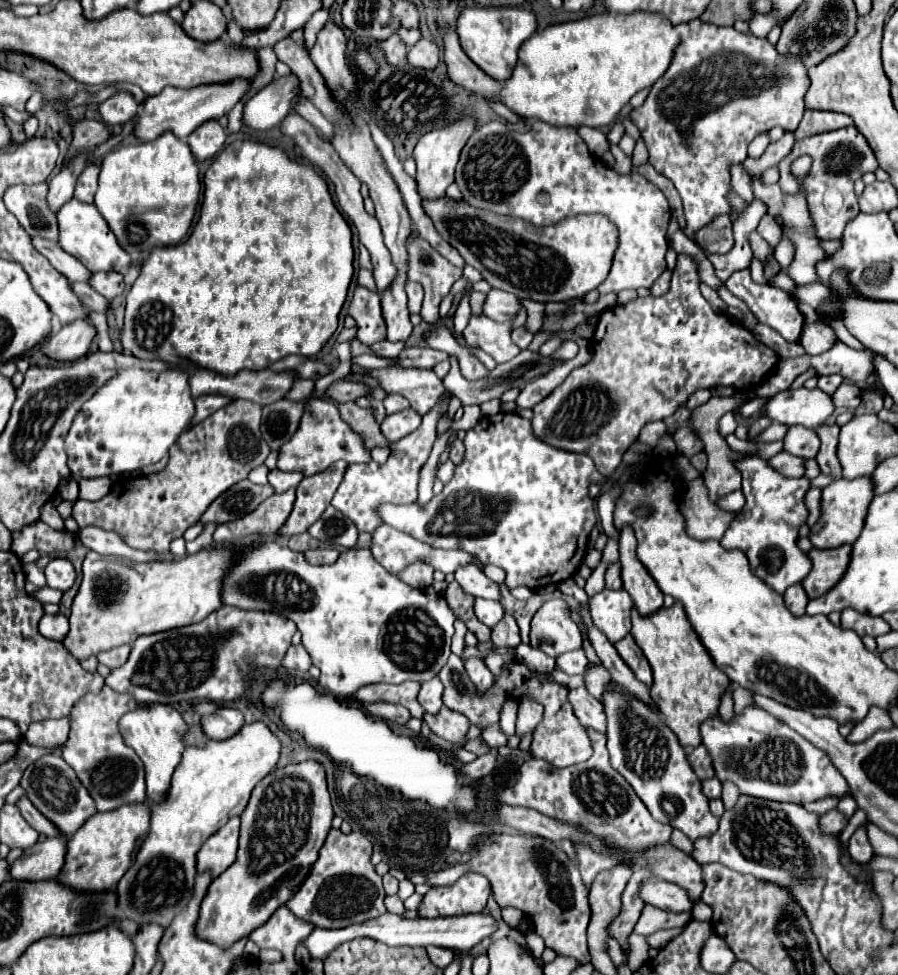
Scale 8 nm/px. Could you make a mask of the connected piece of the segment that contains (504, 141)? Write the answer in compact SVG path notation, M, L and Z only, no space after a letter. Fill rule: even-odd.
M490 120L468 138L456 166L456 184L462 200L470 206L524 218L534 226L552 226L578 214L608 216L620 232L620 242L612 270L598 288L600 294L650 288L666 270L666 230L670 222L666 196L644 176L636 172L622 176L592 156L576 128L534 122L530 132L520 134L508 130L500 120Z

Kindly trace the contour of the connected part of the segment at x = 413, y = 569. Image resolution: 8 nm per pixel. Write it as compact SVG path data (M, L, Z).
M424 564L408 566L408 570L404 570L404 574L400 574L400 580L408 582L408 586L426 588L432 582L432 570L430 570L430 566L424 566Z

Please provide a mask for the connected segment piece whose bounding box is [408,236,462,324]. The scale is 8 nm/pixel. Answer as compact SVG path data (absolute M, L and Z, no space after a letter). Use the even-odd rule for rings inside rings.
M408 238L408 254L408 274L412 274L412 280L420 282L426 292L420 316L424 322L436 324L440 320L438 306L442 298L450 292L452 284L462 276L462 268L452 266L422 238Z

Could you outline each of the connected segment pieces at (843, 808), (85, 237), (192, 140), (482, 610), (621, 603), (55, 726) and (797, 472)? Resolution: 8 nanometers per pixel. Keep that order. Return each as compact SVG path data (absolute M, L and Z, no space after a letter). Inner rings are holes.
M845 795L837 805L838 810L840 810L848 820L852 817L854 812L857 810L858 806L856 801L850 795Z
M72 198L58 210L58 226L60 226L60 246L68 254L78 258L90 272L98 270L124 272L132 264L132 258L116 242L116 236L112 234L112 230L108 230L108 224L104 222L102 214L96 210L94 204L76 202Z
M208 120L188 136L188 146L196 156L196 160L208 160L222 150L224 140L226 132L218 124L218 120Z
M476 598L476 616L478 616L480 622L484 622L488 628L494 628L494 626L504 618L504 608L500 606L500 602Z
M602 590L590 598L588 610L594 626L614 644L630 632L632 598L626 590Z
M70 716L34 722L28 728L28 732L24 734L24 738L26 738L26 742L32 742L36 746L58 746L68 740L68 732L70 732L68 720L70 720Z
M780 452L774 458L770 458L768 466L786 478L800 478L804 474L804 460L792 456L788 452Z

